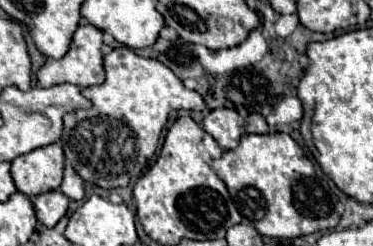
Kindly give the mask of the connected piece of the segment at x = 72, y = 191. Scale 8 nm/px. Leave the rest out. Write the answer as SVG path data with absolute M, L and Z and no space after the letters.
M66 163L66 167L64 167L64 179L62 179L60 191L70 201L80 201L84 197L84 181L80 179L80 175L76 175L76 171L72 169L70 163Z

